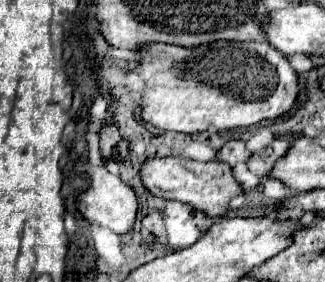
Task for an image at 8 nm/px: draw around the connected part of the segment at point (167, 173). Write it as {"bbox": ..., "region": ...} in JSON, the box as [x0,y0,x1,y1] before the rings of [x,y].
{"bbox":[141,158,243,218],"region":[[[159,158],[147,160],[141,168],[141,178],[147,190],[165,200],[179,200],[203,210],[211,218],[221,218],[229,212],[231,198],[243,194],[241,184],[233,178],[231,166],[223,162],[195,162],[185,158]]]}

